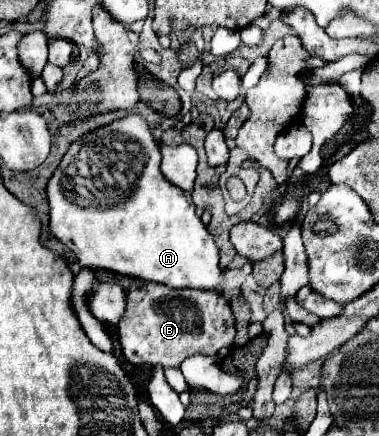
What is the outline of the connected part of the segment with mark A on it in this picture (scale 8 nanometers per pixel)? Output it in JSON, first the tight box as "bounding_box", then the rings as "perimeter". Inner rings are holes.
{"bounding_box":[48,116,222,290],"perimeter":[[[126,116],[122,120],[116,120],[108,126],[102,126],[86,136],[82,136],[80,140],[76,140],[68,152],[64,154],[60,166],[56,168],[54,176],[50,178],[48,182],[48,202],[50,202],[50,232],[62,242],[66,244],[78,258],[78,262],[84,266],[84,268],[94,268],[94,270],[112,270],[112,272],[118,272],[122,276],[132,276],[132,278],[140,278],[140,280],[146,280],[146,282],[158,282],[158,284],[164,284],[168,288],[192,288],[192,290],[216,290],[220,284],[222,284],[222,268],[218,264],[218,246],[212,238],[212,234],[208,232],[206,224],[200,220],[200,216],[196,216],[196,206],[192,204],[190,200],[190,194],[180,190],[178,186],[170,184],[162,172],[160,172],[160,148],[156,146],[152,134],[150,134],[150,128],[148,124],[140,118],[140,116]]]}

